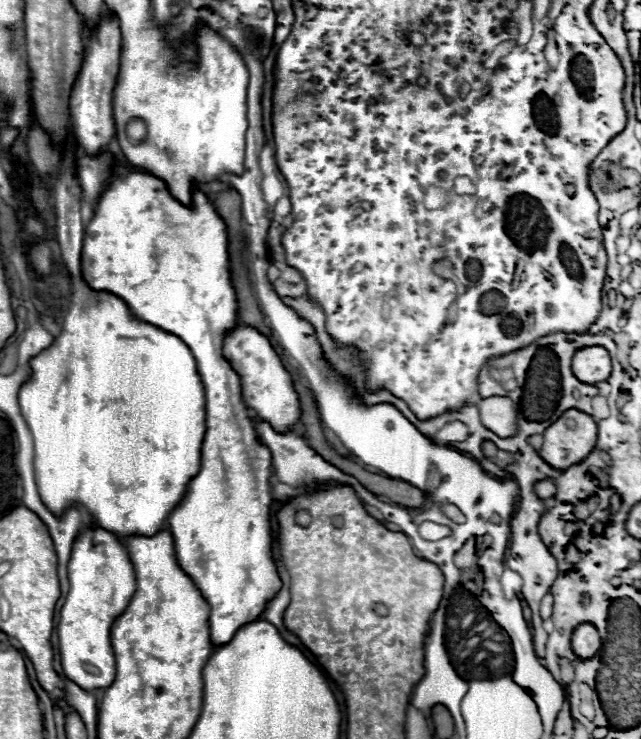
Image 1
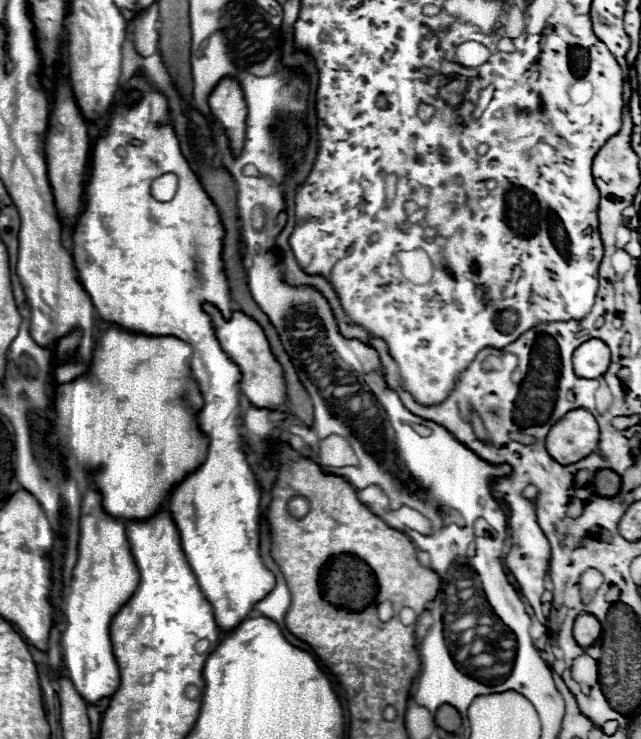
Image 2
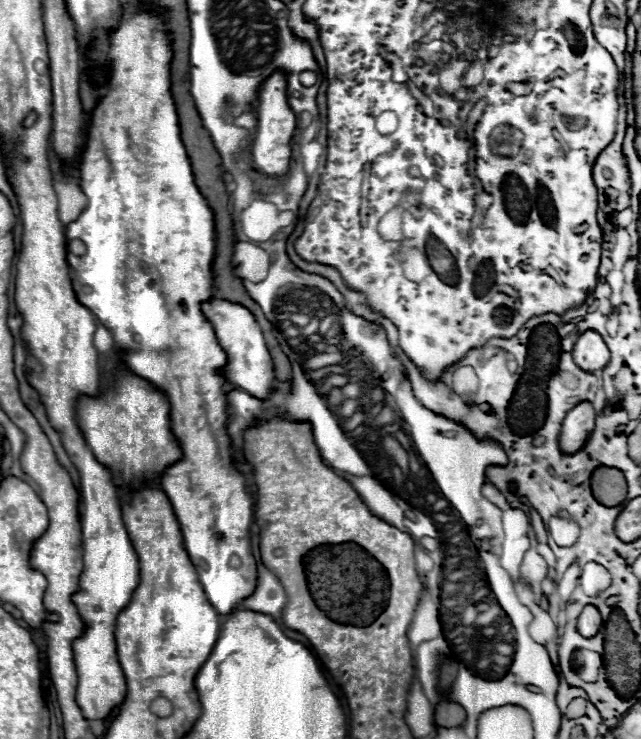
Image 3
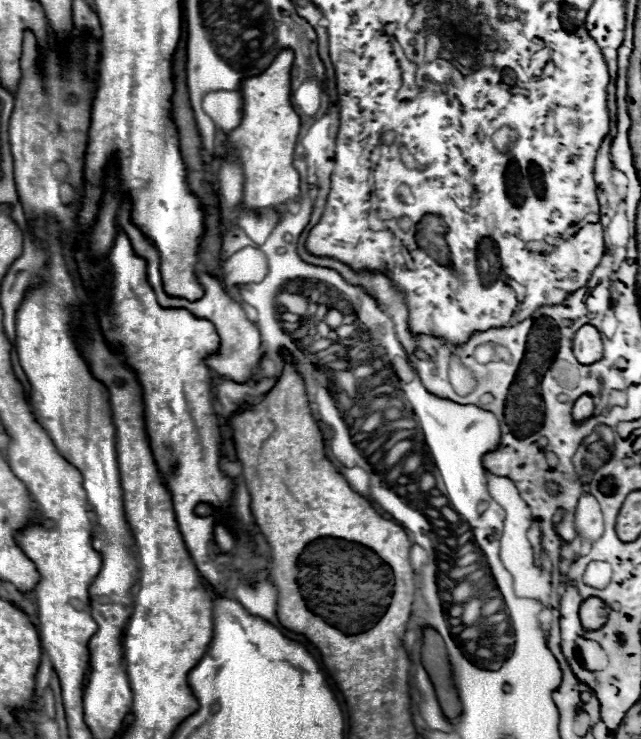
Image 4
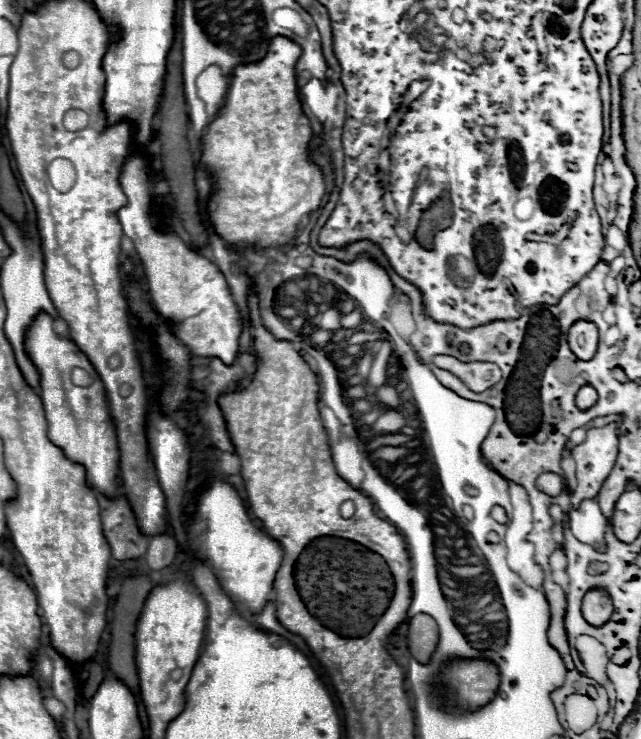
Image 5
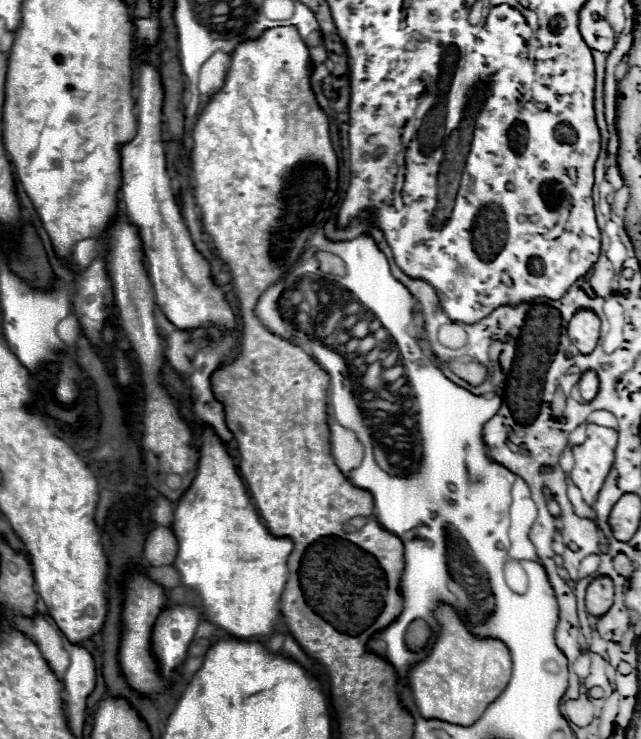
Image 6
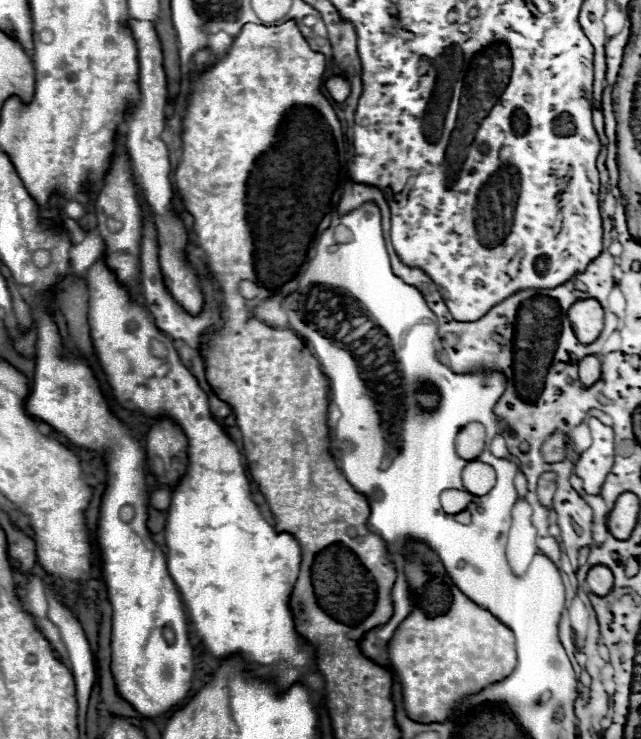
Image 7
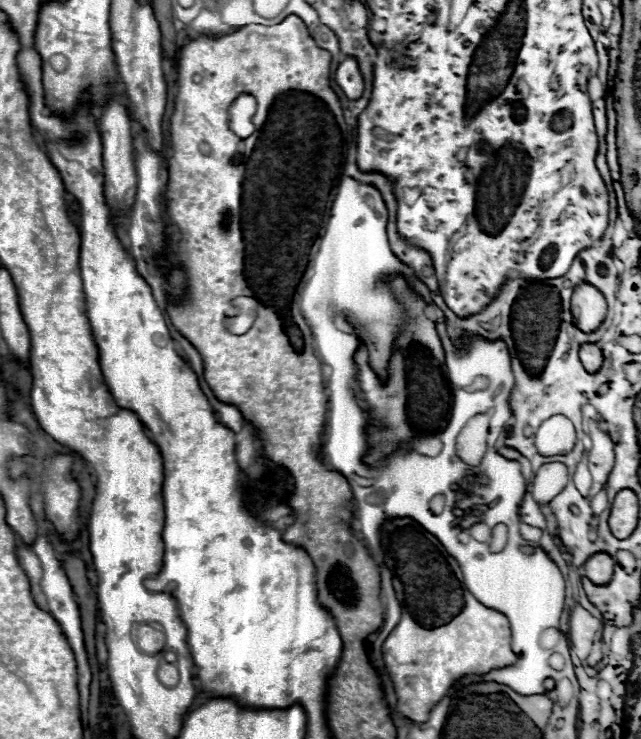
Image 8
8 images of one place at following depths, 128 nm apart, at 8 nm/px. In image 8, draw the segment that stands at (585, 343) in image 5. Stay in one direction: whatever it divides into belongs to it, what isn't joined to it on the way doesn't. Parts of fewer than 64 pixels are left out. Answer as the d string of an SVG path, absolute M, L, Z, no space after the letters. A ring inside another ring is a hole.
M578 284L572 294L572 318L582 332L594 332L606 316L606 300L592 284Z

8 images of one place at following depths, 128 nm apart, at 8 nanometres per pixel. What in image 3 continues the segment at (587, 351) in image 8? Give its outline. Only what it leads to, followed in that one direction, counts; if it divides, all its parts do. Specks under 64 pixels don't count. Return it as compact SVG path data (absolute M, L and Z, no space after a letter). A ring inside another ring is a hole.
M590 402L576 404L576 408L572 408L562 422L562 432L560 432L562 452L572 454L580 450L588 434L594 430L594 420L596 420L596 410Z

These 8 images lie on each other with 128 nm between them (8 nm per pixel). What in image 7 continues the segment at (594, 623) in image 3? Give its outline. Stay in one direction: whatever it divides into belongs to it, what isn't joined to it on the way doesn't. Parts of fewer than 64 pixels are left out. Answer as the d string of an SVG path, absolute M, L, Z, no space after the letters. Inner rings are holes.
M596 564L588 570L586 576L586 586L590 592L598 594L598 596L606 596L612 590L612 582L614 582L614 574L608 566L604 564Z

